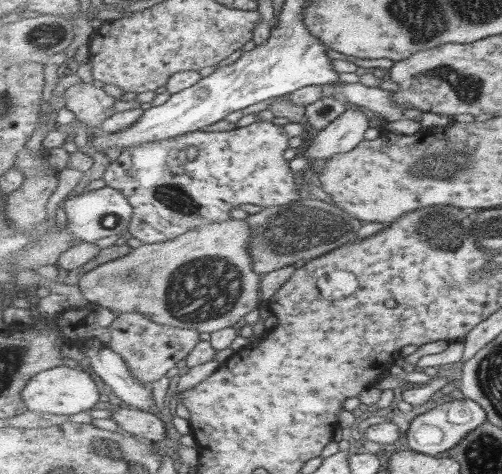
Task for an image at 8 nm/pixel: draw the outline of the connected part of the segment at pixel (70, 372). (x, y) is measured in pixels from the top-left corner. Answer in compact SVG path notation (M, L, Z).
M60 366L35 375L23 391L23 398L30 411L74 415L74 413L90 411L102 399L102 393L100 393L100 385L94 381L90 372L69 366Z

